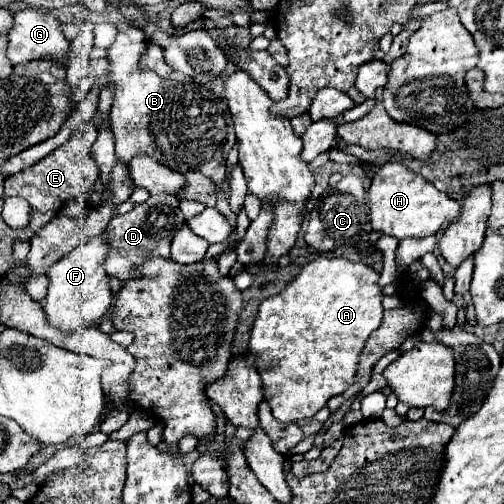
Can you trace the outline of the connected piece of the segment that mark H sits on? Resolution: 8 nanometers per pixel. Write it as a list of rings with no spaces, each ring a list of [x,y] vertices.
[[[400,162],[384,164],[368,190],[370,196],[370,224],[374,232],[402,238],[426,238],[436,234],[440,228],[450,224],[462,210],[462,206],[446,196],[444,192],[436,190],[432,182],[414,174]]]

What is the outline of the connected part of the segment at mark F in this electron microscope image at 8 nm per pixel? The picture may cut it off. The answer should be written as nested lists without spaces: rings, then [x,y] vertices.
[[[94,236],[84,240],[80,246],[76,246],[68,256],[60,258],[50,270],[50,286],[48,286],[48,296],[44,298],[44,310],[48,320],[64,332],[72,332],[80,326],[88,326],[102,314],[112,304],[112,290],[110,290],[110,280],[104,270],[104,260],[110,252],[110,244],[104,236]]]

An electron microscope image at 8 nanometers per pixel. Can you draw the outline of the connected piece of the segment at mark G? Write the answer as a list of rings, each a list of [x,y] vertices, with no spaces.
[[[26,8],[22,12],[14,14],[14,26],[8,32],[10,44],[8,44],[8,58],[12,64],[26,64],[32,60],[54,60],[60,66],[68,66],[76,56],[72,54],[72,42],[68,42],[62,34],[62,24],[56,16],[36,10],[36,8]]]

